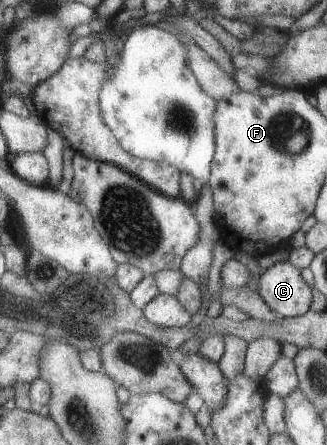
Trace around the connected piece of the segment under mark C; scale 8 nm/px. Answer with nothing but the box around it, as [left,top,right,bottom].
[255,261,311,318]

